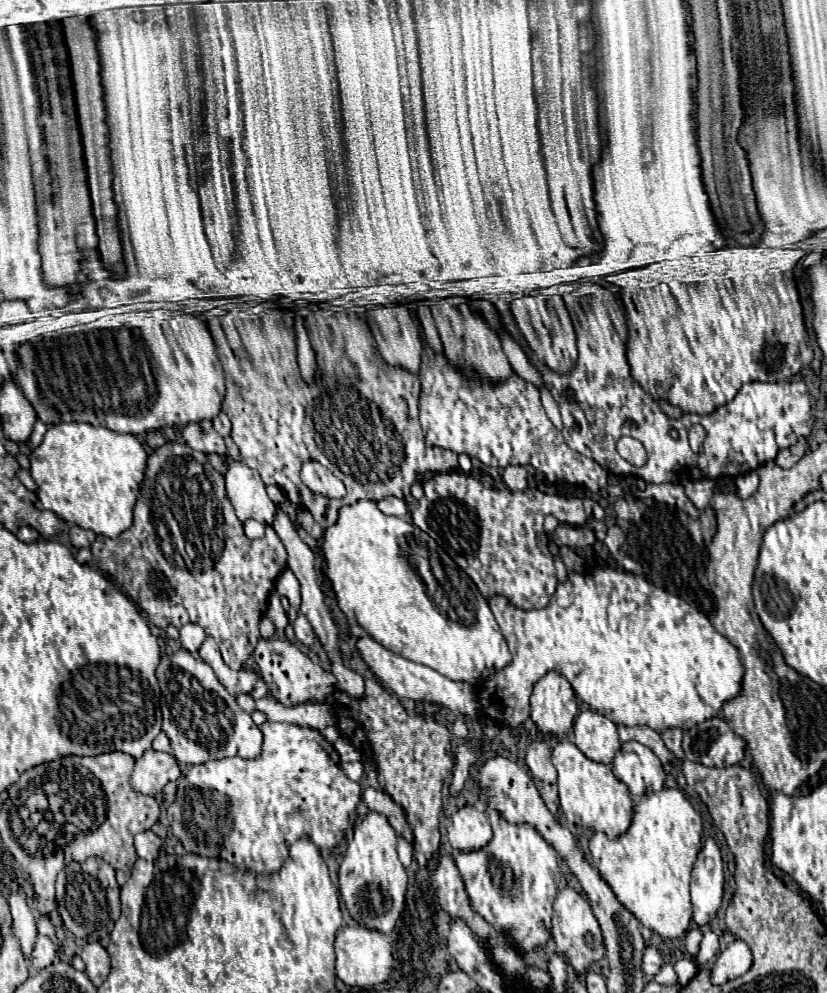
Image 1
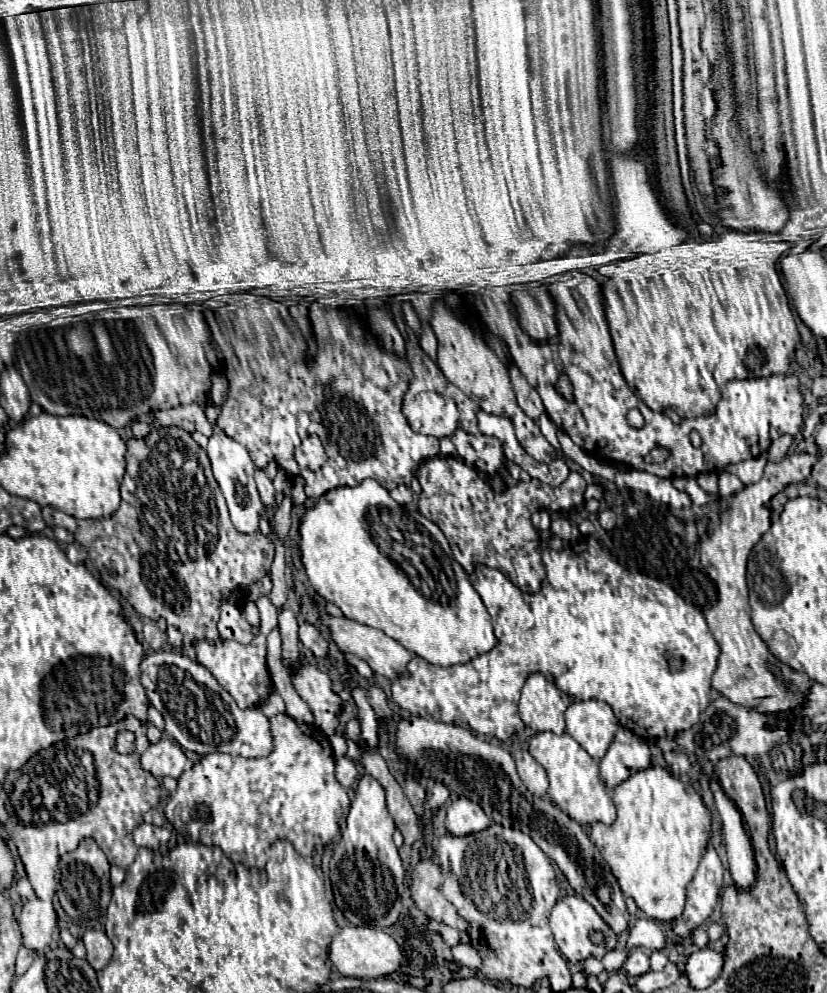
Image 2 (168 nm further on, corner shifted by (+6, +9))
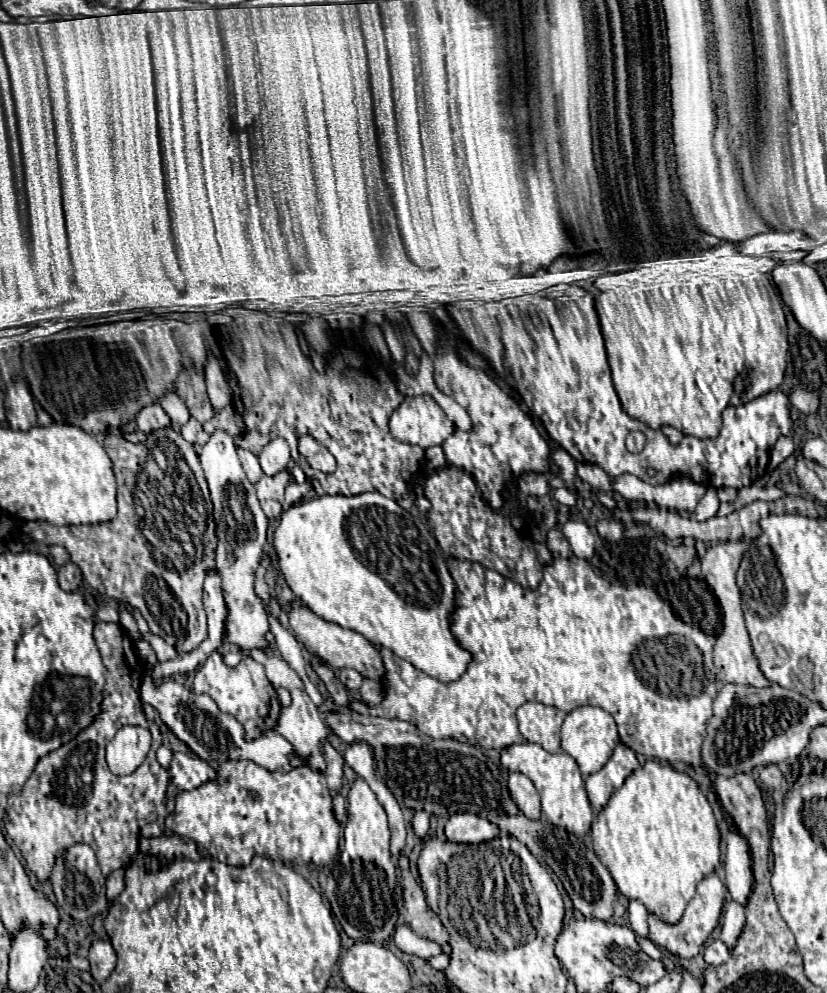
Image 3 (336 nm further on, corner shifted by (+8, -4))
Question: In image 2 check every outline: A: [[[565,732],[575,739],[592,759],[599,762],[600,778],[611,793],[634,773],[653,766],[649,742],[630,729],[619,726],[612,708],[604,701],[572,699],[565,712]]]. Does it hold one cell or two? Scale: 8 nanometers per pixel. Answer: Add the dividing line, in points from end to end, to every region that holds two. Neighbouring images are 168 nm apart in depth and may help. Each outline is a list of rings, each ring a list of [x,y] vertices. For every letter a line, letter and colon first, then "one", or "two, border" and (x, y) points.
A: two, border (619, 726), (609, 744), (599, 761)

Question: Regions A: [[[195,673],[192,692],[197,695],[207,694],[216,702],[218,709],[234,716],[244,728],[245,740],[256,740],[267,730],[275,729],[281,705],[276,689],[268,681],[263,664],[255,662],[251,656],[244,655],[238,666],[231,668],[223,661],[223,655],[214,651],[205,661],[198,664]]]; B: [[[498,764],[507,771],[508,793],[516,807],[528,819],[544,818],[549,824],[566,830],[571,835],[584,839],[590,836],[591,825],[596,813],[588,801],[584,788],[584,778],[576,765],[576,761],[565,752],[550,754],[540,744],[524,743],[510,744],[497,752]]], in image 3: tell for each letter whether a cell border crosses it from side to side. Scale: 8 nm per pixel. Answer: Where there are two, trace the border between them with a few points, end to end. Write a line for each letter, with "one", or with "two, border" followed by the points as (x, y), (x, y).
A: one
B: two, border (508, 774), (518, 771), (531, 782), (540, 799), (542, 817)

